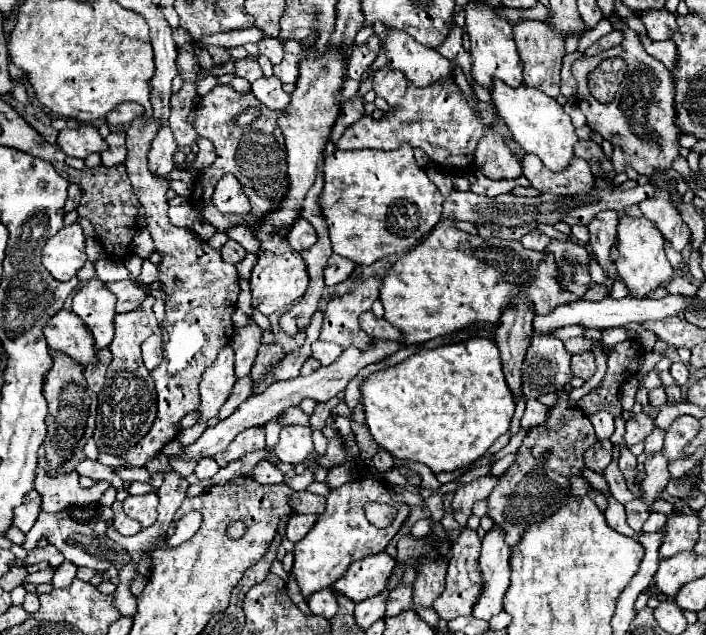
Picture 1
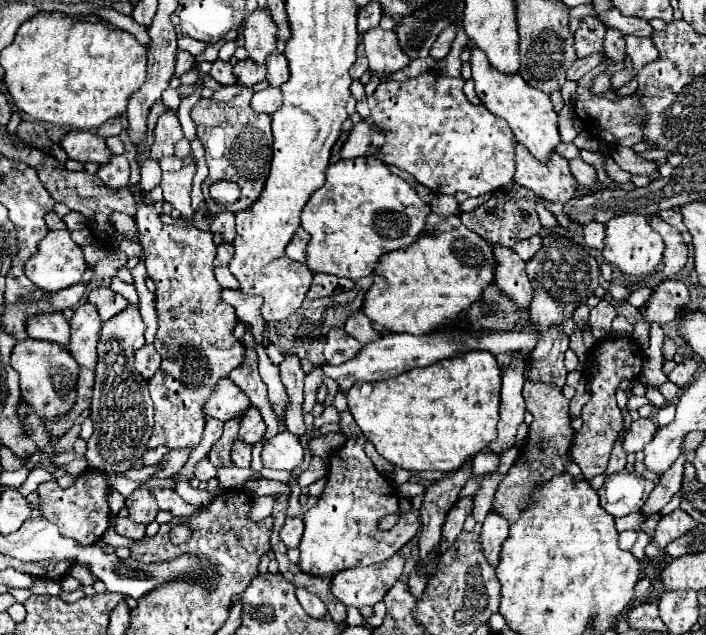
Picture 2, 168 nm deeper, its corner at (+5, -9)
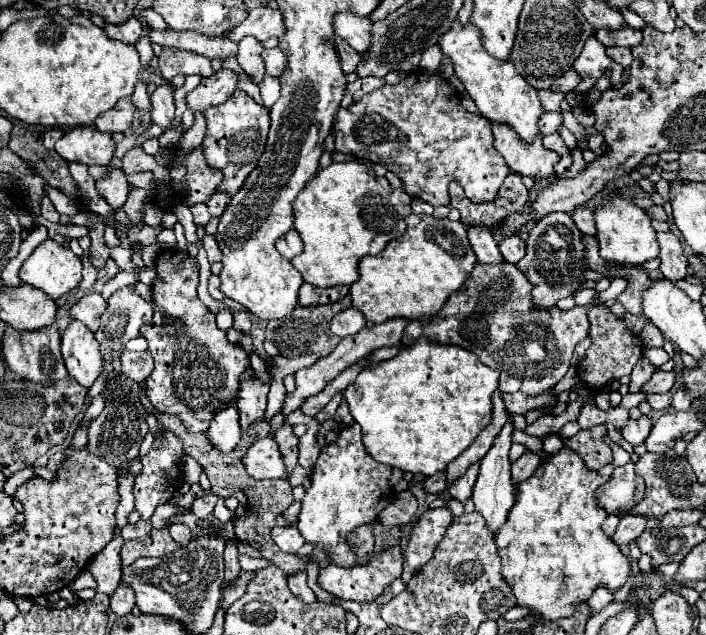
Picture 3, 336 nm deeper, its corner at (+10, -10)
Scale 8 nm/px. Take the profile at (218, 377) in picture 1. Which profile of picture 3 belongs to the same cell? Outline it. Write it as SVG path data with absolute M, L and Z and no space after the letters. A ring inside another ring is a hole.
M230 406L220 410L208 428L208 440L220 452L230 452L240 440L240 424L238 424L238 408Z

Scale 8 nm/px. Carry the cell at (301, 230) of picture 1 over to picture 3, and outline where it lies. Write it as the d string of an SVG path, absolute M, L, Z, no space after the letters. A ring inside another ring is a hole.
M290 230L290 232L286 232L280 240L276 240L276 248L278 248L278 252L280 252L284 258L292 260L296 254L302 252L302 240L300 240L300 236L298 236L296 230Z

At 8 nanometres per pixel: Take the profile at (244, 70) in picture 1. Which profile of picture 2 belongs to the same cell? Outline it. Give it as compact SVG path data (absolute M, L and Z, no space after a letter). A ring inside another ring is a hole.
M217 59L215 63L213 63L213 67L211 67L211 77L217 81L217 83L221 83L221 85L235 85L237 81L233 79L233 65L229 63L229 61L221 61L221 59Z

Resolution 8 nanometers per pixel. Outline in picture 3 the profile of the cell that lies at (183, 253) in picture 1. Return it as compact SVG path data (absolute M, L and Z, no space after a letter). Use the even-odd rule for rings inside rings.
M162 250L156 258L160 278L152 284L154 316L140 334L148 340L154 370L146 382L146 396L162 410L176 414L188 432L206 432L220 408L226 408L240 386L240 376L250 366L248 354L232 344L216 326L216 314L208 312L196 296L198 262L180 250Z

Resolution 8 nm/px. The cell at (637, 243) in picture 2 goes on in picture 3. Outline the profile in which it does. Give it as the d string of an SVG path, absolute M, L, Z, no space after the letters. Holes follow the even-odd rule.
M618 190L610 192L608 202L598 204L594 208L594 220L596 220L596 230L598 230L596 238L600 244L600 256L604 260L642 266L646 260L658 256L656 230L650 224L650 216L642 208L638 208L634 202L620 196Z

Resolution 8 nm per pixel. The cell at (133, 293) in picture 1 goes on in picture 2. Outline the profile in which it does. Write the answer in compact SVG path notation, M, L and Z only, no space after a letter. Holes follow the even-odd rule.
M97 287L87 295L87 301L97 305L99 309L99 317L101 321L107 321L111 317L115 317L117 313L121 313L129 303L123 295L115 293L111 287Z

